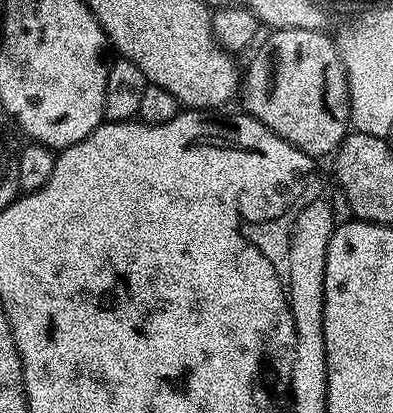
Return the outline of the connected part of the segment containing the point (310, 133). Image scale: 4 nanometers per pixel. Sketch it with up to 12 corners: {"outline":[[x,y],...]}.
{"outline":[[280,28],[245,65],[247,113],[306,156],[348,134],[325,31]]}

